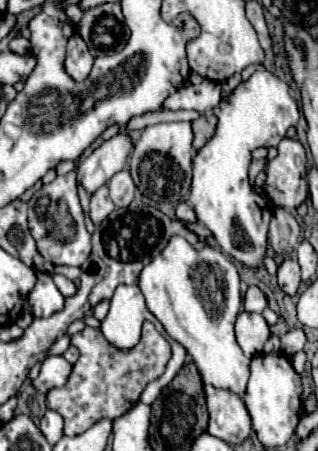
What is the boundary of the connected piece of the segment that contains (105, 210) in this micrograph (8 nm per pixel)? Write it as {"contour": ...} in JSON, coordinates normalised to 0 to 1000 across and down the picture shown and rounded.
{"contour":[[[318,415],[292,428],[286,437],[286,468],[280,468],[280,481],[299,499],[311,499],[324,486],[343,481],[343,472],[362,463],[355,446],[343,441],[343,428],[336,428],[336,415]]]}

